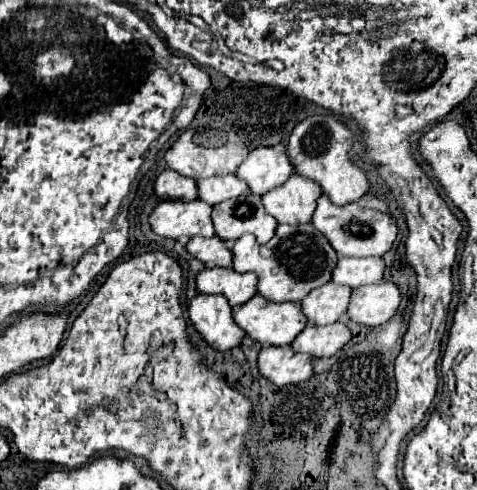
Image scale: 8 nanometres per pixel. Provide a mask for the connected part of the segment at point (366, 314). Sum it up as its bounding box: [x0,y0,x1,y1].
[348,282,400,328]

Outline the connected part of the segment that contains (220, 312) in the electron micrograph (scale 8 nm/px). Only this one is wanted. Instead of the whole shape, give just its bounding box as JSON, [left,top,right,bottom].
[188,294,244,350]

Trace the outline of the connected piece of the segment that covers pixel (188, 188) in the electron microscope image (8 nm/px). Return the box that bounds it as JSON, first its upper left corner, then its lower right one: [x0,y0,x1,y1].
[154,170,196,200]

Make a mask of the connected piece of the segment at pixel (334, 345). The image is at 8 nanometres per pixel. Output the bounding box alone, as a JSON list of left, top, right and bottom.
[292,322,350,358]

